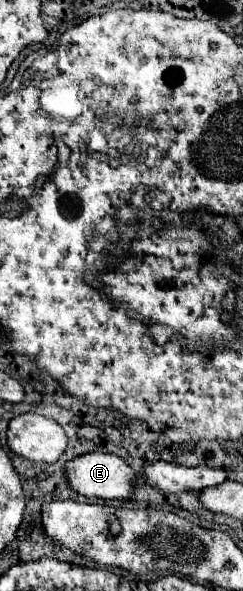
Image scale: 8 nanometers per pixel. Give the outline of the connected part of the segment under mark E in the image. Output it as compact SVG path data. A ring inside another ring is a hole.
M92 451L82 457L76 457L66 465L66 477L78 493L86 497L100 497L100 499L130 499L134 497L134 469L118 455L106 451Z

